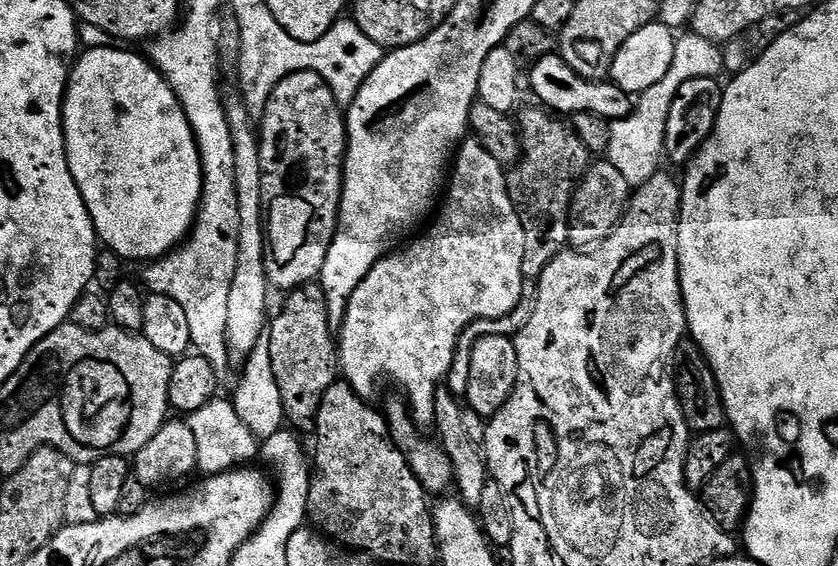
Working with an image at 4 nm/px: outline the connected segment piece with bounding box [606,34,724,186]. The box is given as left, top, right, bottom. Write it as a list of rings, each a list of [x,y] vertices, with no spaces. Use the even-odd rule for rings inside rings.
[[[695,34],[687,35],[684,37],[681,35],[677,39],[674,46],[674,60],[662,80],[638,96],[629,116],[611,121],[610,146],[606,159],[626,177],[626,182],[633,186],[645,184],[651,176],[661,171],[666,118],[670,114],[670,102],[674,102],[674,94],[678,94],[682,82],[690,82],[690,78],[719,77],[724,72],[724,54],[721,45]]]

